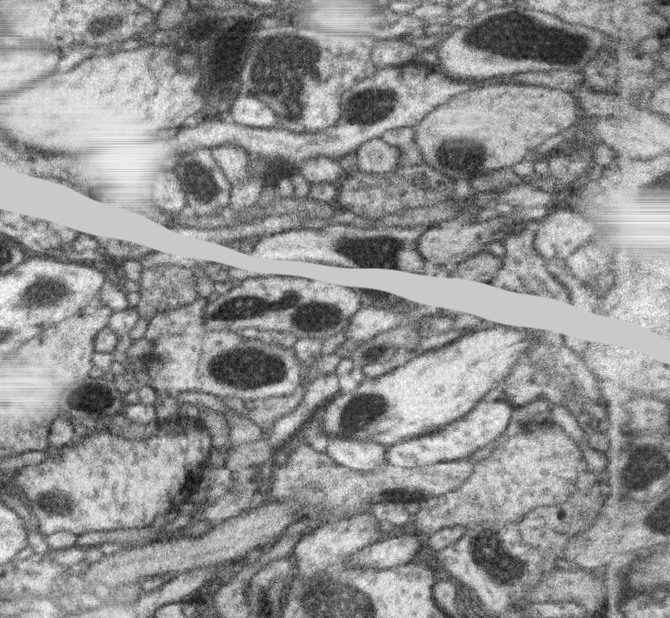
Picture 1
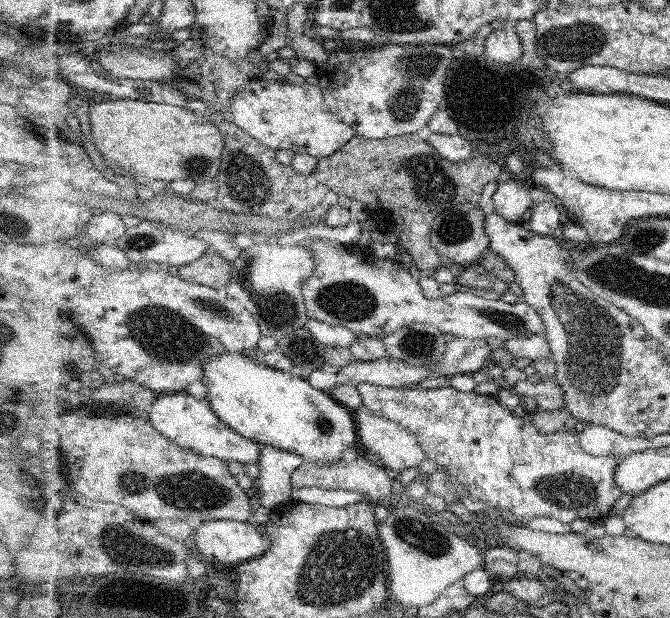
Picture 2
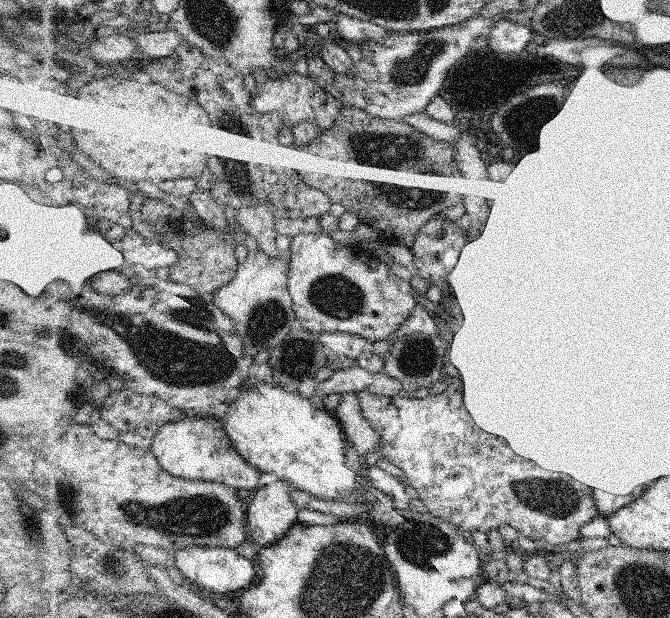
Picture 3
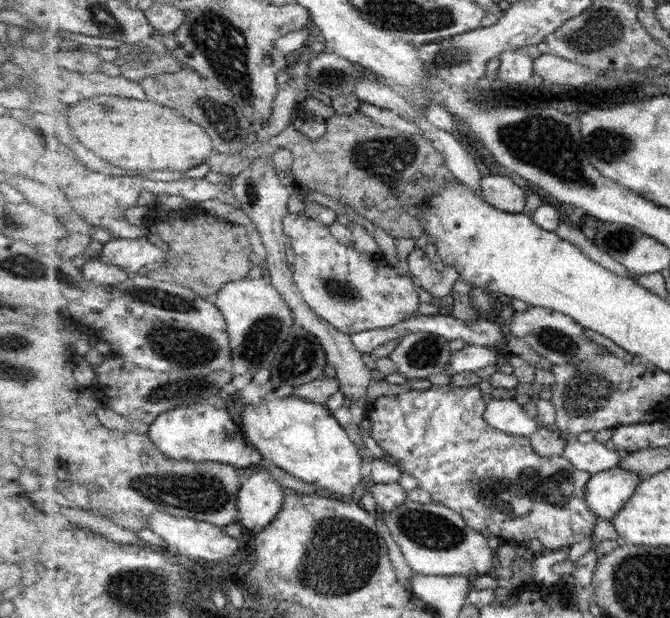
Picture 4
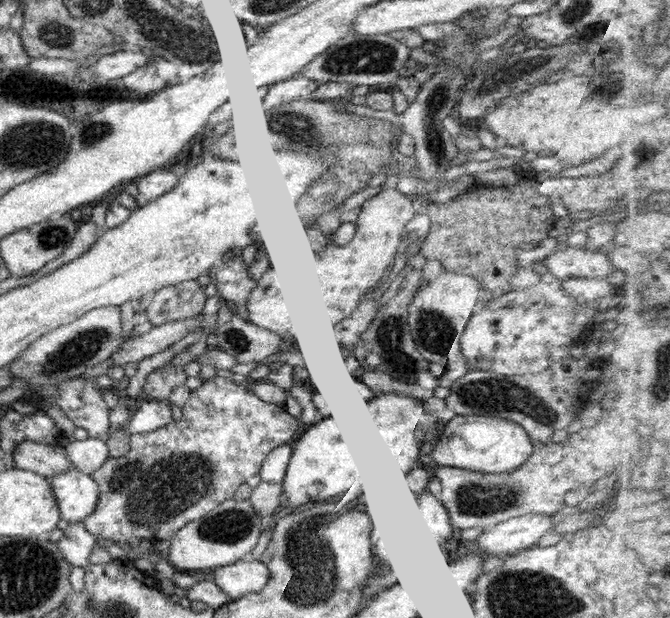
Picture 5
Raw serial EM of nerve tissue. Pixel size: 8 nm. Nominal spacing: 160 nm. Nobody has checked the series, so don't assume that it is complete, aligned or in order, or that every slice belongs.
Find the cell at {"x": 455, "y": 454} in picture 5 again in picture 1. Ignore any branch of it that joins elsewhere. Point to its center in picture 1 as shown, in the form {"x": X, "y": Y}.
{"x": 482, "y": 425}

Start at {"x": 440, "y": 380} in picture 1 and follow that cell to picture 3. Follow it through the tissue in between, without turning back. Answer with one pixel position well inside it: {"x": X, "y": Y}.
{"x": 297, "y": 444}

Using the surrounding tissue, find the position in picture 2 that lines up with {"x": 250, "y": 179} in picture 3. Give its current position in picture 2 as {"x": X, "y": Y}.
{"x": 258, "y": 177}

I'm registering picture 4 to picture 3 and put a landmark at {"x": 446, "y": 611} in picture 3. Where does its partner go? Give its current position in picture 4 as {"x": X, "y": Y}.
{"x": 443, "y": 592}

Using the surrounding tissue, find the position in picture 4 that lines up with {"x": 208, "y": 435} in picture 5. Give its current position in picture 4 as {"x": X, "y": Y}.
{"x": 451, "y": 440}

